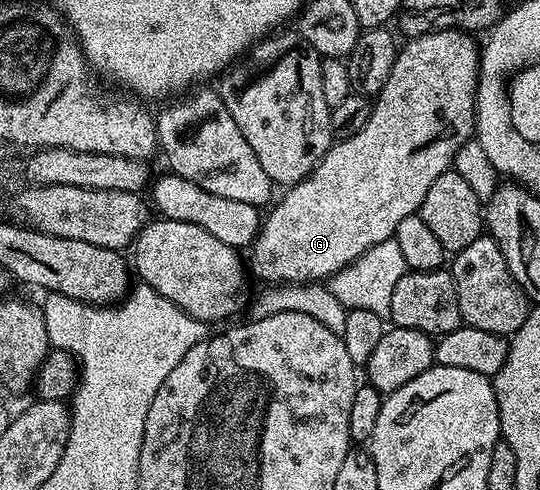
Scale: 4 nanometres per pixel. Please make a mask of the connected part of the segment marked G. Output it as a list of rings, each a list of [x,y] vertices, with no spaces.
[[[438,30],[404,41],[404,46],[402,43],[393,72],[389,72],[385,88],[374,99],[369,124],[353,136],[338,139],[313,172],[297,185],[286,187],[283,199],[266,211],[259,235],[249,250],[249,270],[254,277],[256,274],[263,284],[322,283],[373,248],[373,244],[394,239],[397,224],[418,211],[433,180],[452,169],[457,152],[472,141],[481,46],[471,38],[474,37],[465,30]]]

